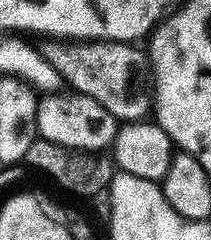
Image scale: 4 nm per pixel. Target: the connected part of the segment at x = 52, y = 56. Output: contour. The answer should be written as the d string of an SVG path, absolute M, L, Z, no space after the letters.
M93 41L85 44L52 42L44 50L44 58L82 96L92 97L121 123L139 123L149 117L152 110L151 95L135 82L134 63L142 56L135 45L125 41Z

